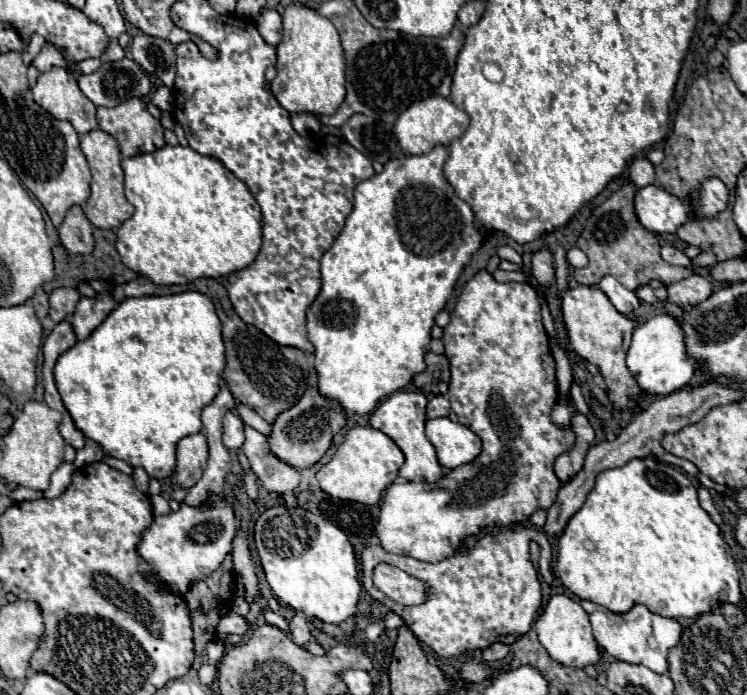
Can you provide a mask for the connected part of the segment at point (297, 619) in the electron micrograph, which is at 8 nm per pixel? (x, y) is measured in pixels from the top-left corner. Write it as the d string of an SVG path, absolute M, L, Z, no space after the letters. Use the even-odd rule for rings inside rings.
M294 615L290 621L288 621L288 627L290 627L290 635L294 639L296 645L308 645L308 643L318 643L318 639L312 635L310 627L308 627L308 621L304 615Z

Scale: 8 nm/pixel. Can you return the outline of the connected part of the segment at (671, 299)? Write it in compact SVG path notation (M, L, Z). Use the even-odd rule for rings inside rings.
M692 275L678 283L668 285L668 303L678 307L694 307L712 295L712 281L702 275Z

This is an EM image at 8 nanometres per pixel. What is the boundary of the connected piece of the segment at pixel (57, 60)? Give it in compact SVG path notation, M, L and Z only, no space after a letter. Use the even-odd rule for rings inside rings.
M46 43L44 49L40 51L40 55L32 61L32 65L38 67L40 71L48 71L52 65L66 67L68 65L68 59L64 59L64 55L56 47L52 47L52 44Z

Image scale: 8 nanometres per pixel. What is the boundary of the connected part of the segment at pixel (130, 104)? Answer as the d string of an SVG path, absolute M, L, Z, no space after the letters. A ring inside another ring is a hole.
M128 99L114 109L98 107L98 127L118 139L122 157L136 157L164 147L164 127L148 113L142 99Z

